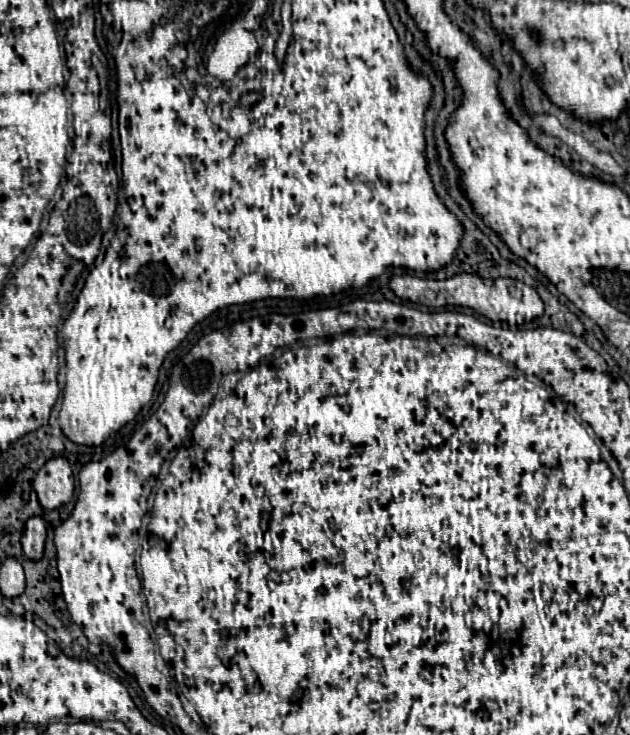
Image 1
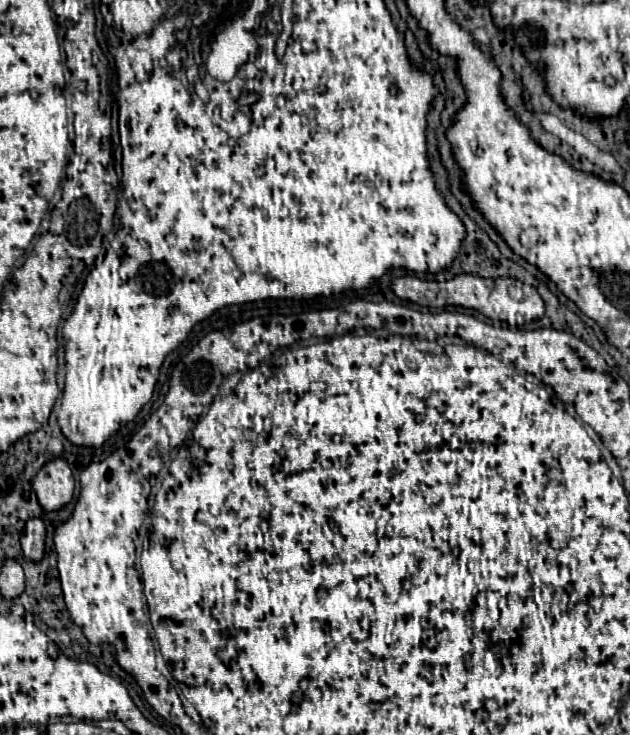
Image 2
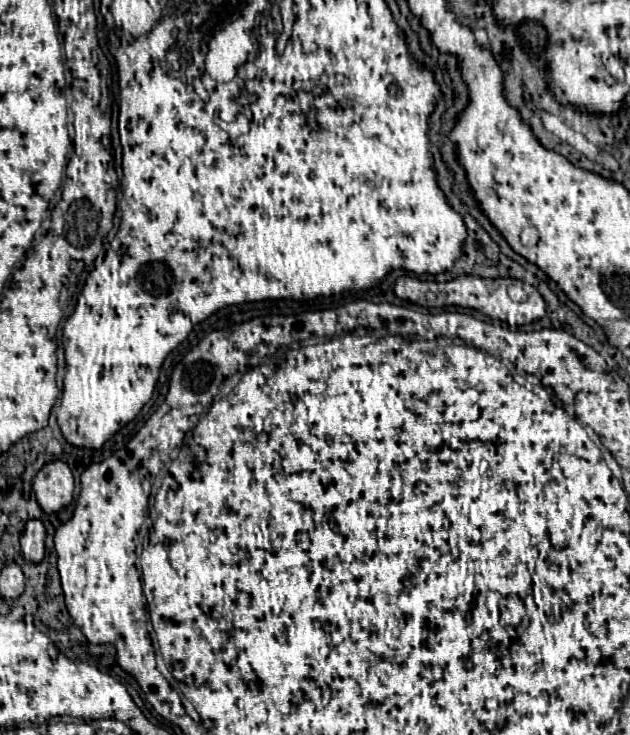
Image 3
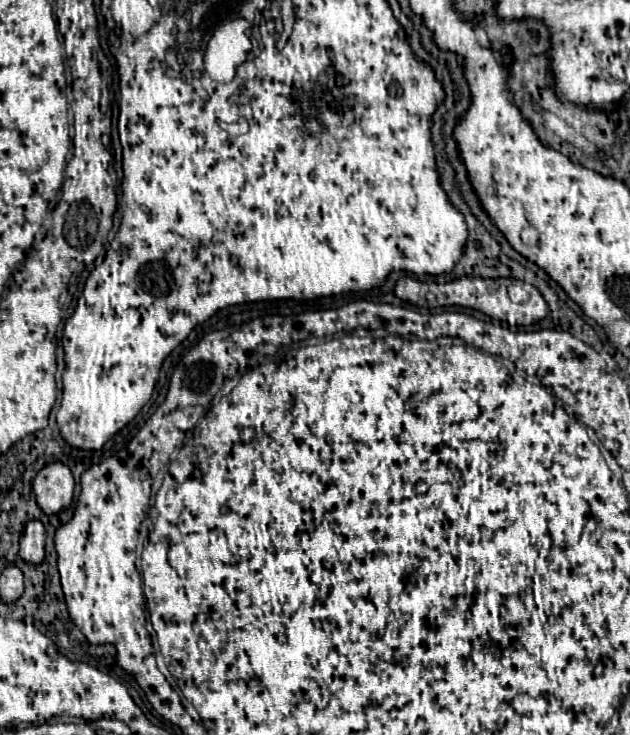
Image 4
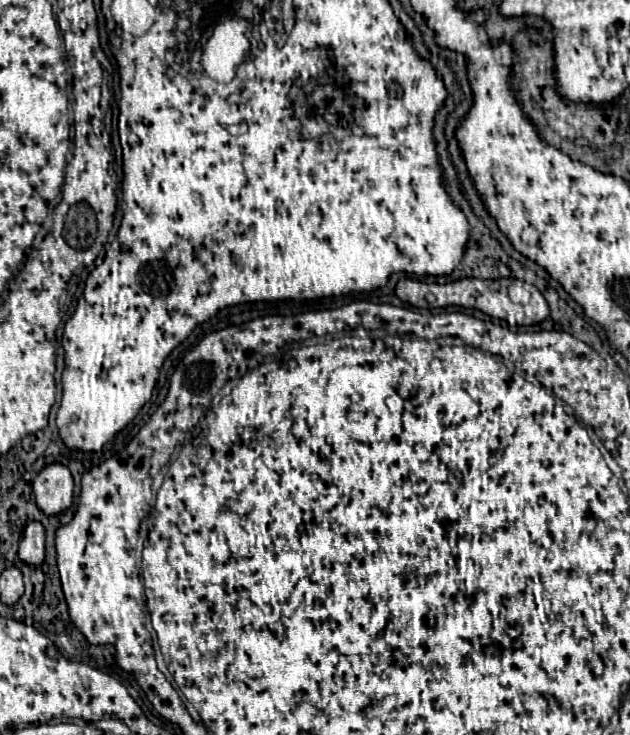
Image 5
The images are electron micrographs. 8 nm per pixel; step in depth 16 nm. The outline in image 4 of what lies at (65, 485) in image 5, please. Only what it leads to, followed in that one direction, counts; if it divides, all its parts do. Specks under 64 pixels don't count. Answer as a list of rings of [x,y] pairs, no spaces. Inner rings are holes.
[[[52,462],[46,464],[32,482],[36,502],[46,514],[56,514],[70,506],[74,492],[74,478],[66,464]]]

